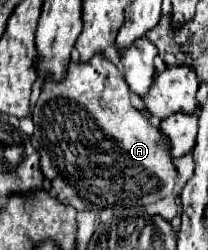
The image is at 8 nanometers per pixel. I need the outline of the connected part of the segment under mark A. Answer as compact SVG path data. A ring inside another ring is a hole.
M142 38L142 42L134 42L122 54L124 74L98 54L86 64L70 62L64 82L54 84L46 80L42 84L42 94L32 108L32 138L40 154L42 174L50 180L52 192L62 204L96 212L108 208L142 208L174 190L178 172L172 162L170 140L158 126L150 124L146 114L130 104L130 90L144 96L152 88L156 54L156 46Z

